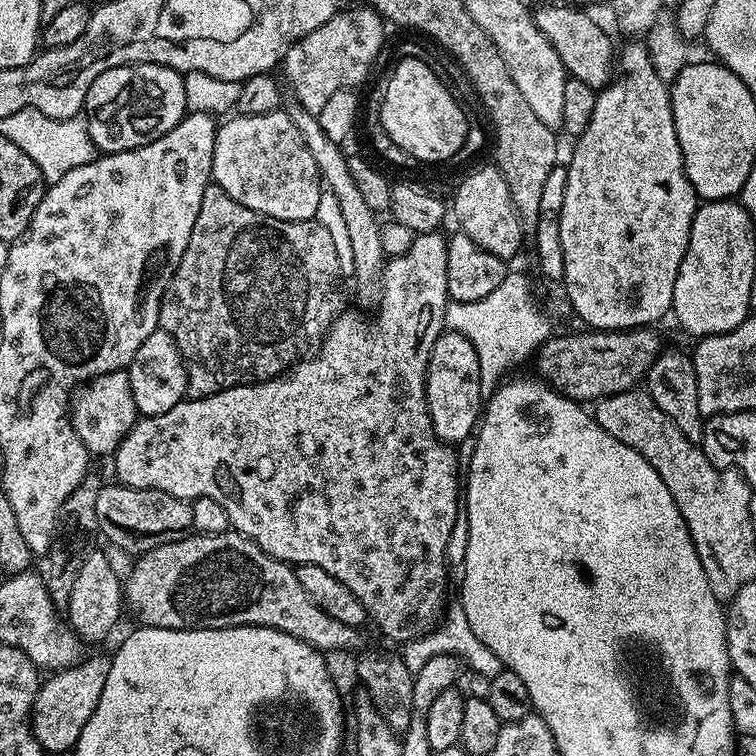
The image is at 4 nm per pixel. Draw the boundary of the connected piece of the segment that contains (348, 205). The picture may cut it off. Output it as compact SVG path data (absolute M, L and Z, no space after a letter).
M295 98L285 99L282 109L286 115L290 116L290 121L294 122L294 126L298 128L302 142L306 146L310 146L310 155L314 158L314 162L318 162L320 178L326 185L327 191L332 192L334 198L338 198L338 207L342 210L342 218L346 221L346 230L350 233L350 246L353 247L354 268L351 273L354 277L356 298L364 307L374 308L381 300L381 278L388 258L382 250L381 221L376 221L379 220L377 213L372 212L370 206L366 206L362 194L358 191L358 185L354 183L354 177L350 174L348 156L346 152L343 152L345 149L339 144L330 142L330 138L326 138L320 125L319 115L306 111L302 102L298 102Z

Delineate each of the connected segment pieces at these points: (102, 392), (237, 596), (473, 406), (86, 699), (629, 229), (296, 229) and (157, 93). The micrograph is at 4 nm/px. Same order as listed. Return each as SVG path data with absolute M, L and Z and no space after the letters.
M127 371L107 372L87 381L73 395L70 401L70 415L74 430L88 453L93 457L111 457L124 439L124 435L136 425L138 419Z
M235 530L219 532L218 534L206 534L205 532L189 534L181 540L163 544L157 548L152 548L146 553L137 555L132 565L132 572L126 578L126 600L130 608L132 604L133 610L140 615L139 623L150 628L233 628L234 626L257 624L258 626L266 626L290 634L294 638L320 649L325 654L344 652L347 648L358 647L360 634L362 634L360 628L351 628L342 622L338 622L338 618L330 618L330 614L326 614L326 610L322 610L322 606L318 606L318 602L314 602L314 598L310 598L310 594L306 594L302 582L298 582L296 568L293 565L286 564L283 560L272 559L270 554L263 552L248 536L243 536L242 533Z
M451 330L441 332L440 337L434 342L428 374L424 381L434 434L449 446L457 446L456 444L462 443L468 435L469 439L477 431L482 415L480 363L470 338Z
M92 656L83 659L73 668L61 668L53 671L52 676L41 683L36 701L32 707L32 732L38 738L38 742L44 748L45 753L64 752L71 753L78 742L78 734L82 734L82 726L86 726L86 722L90 722L90 714L94 714L94 710L98 706L98 698L102 698L102 686L106 686L106 674L110 674L111 659L105 656Z
M628 42L624 49L618 52L619 75L609 82L605 88L599 89L594 102L594 118L590 126L575 141L576 149L572 152L572 161L566 164L566 198L562 202L560 215L560 237L562 238L562 262L564 263L564 278L562 287L572 303L572 308L585 320L592 330L618 332L629 328L656 326L656 323L672 310L674 298L674 282L678 279L678 266L682 266L682 258L686 254L686 246L690 242L690 226L694 222L694 214L698 207L698 197L684 169L682 150L678 142L678 134L674 130L674 114L672 113L672 93L669 85L655 73L654 62L648 53L644 42Z
M213 182L209 183L202 194L202 206L198 210L198 218L194 222L190 242L175 264L176 269L173 270L172 277L164 288L164 297L160 300L158 324L163 332L170 334L170 338L174 338L182 354L184 369L188 375L187 395L192 398L209 396L215 392L233 388L236 384L255 384L261 380L273 380L275 376L283 376L295 361L307 357L314 346L319 345L324 333L331 328L332 321L336 319L342 308L339 288L342 271L339 268L337 250L334 250L334 242L330 239L330 230L326 230L326 226L319 224L316 219L283 221L280 218L268 217L256 210L247 209Z
M127 64L111 68L94 78L84 99L84 112L93 146L101 153L125 152L138 146L146 146L162 134L174 130L174 126L178 126L178 122L188 112L183 75L161 64Z

